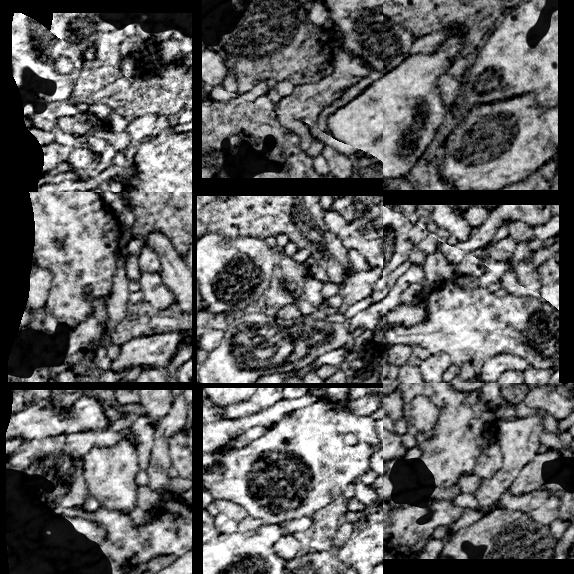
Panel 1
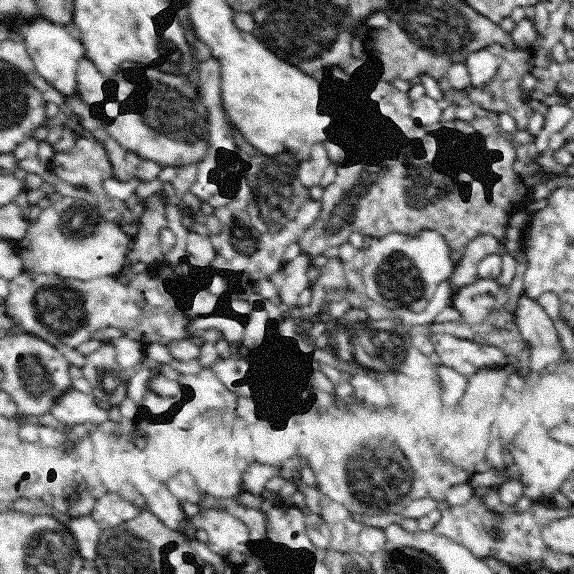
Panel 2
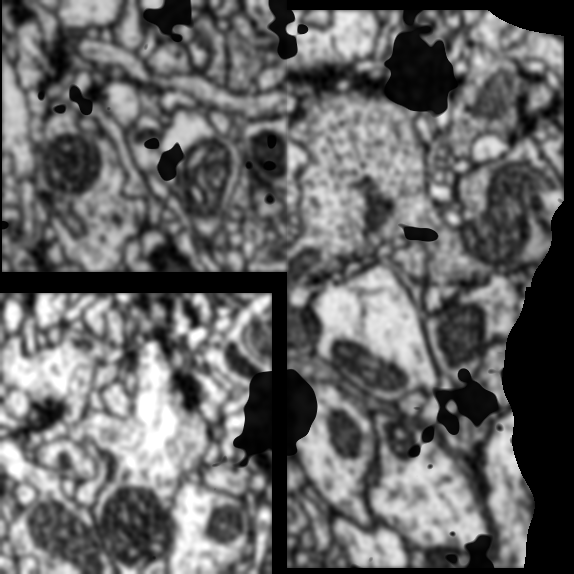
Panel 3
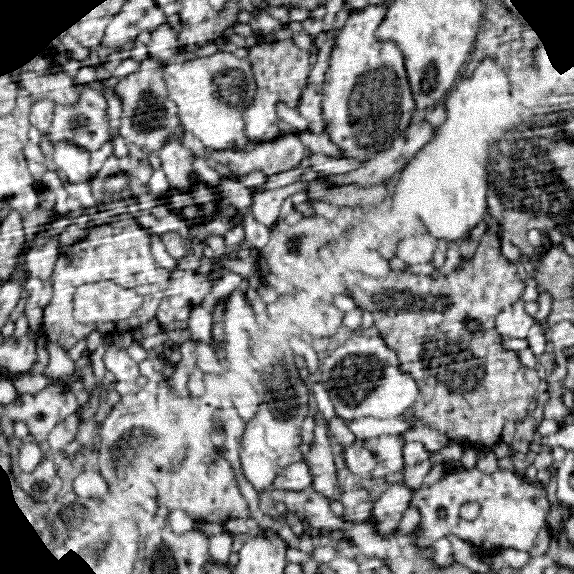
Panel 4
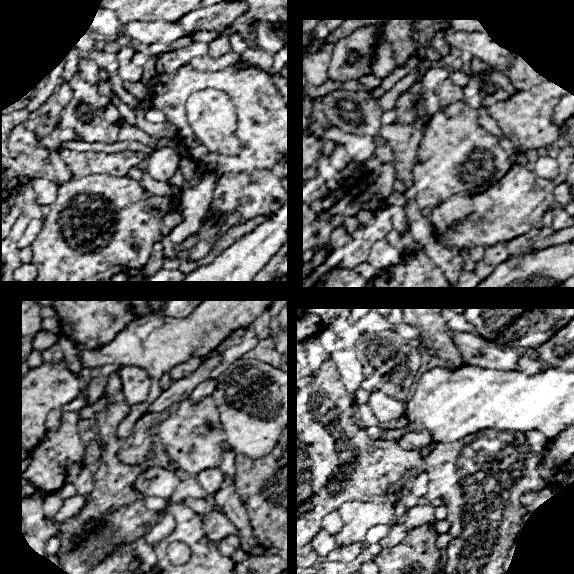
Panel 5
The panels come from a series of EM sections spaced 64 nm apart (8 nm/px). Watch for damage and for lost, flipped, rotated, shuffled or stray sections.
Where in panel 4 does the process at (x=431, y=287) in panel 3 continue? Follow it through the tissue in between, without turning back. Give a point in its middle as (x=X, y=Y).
(x=444, y=335)

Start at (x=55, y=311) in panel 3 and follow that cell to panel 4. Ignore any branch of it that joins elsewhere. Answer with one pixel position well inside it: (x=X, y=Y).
(x=117, y=360)

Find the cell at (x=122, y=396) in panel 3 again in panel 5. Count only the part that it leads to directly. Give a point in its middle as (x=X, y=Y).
(x=309, y=191)

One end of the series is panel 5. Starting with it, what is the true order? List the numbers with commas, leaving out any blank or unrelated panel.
5, 4, 2, 1, 3

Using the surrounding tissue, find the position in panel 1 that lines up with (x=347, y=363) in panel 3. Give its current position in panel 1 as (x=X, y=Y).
(x=412, y=151)

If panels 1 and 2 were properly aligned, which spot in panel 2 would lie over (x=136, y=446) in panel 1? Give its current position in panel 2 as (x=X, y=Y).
(x=518, y=442)

